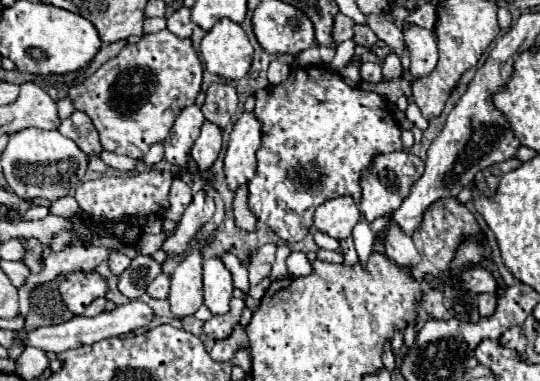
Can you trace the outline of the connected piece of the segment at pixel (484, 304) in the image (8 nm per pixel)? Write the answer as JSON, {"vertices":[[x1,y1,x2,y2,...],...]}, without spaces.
{"vertices":[[478,294,478,308,482,316,492,316,496,310,496,296,494,294]]}

